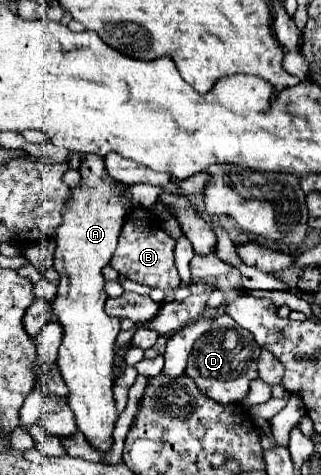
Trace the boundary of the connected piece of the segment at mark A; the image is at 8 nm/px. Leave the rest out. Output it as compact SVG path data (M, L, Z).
M88 154L88 158L82 158L82 184L72 190L72 202L64 210L62 226L56 230L56 258L54 258L54 268L60 274L58 282L58 294L52 304L54 316L64 328L64 338L58 350L58 368L64 376L64 382L70 390L68 396L68 406L72 408L76 416L78 430L86 436L86 440L92 444L92 448L106 452L112 446L112 430L114 422L118 418L118 412L114 408L114 396L112 396L112 362L114 362L114 342L120 332L120 320L112 318L104 312L104 302L106 302L106 292L104 292L104 276L102 268L110 262L112 252L116 250L120 228L126 220L128 214L128 202L124 202L122 192L124 186L112 186L112 178L104 170L104 158L96 158L94 154Z

